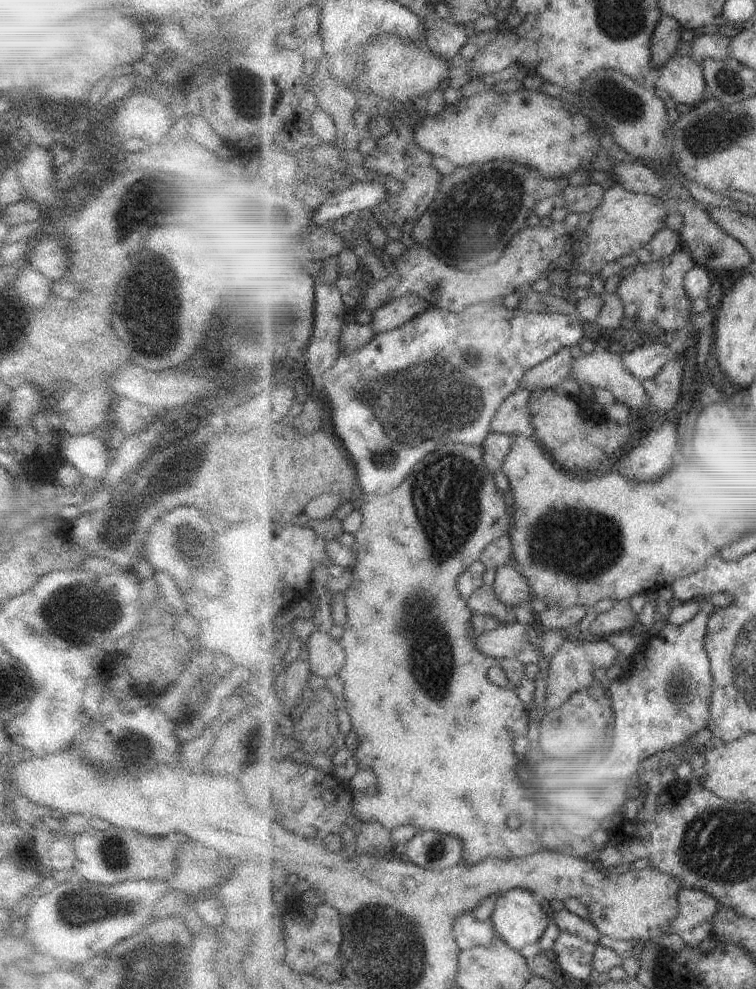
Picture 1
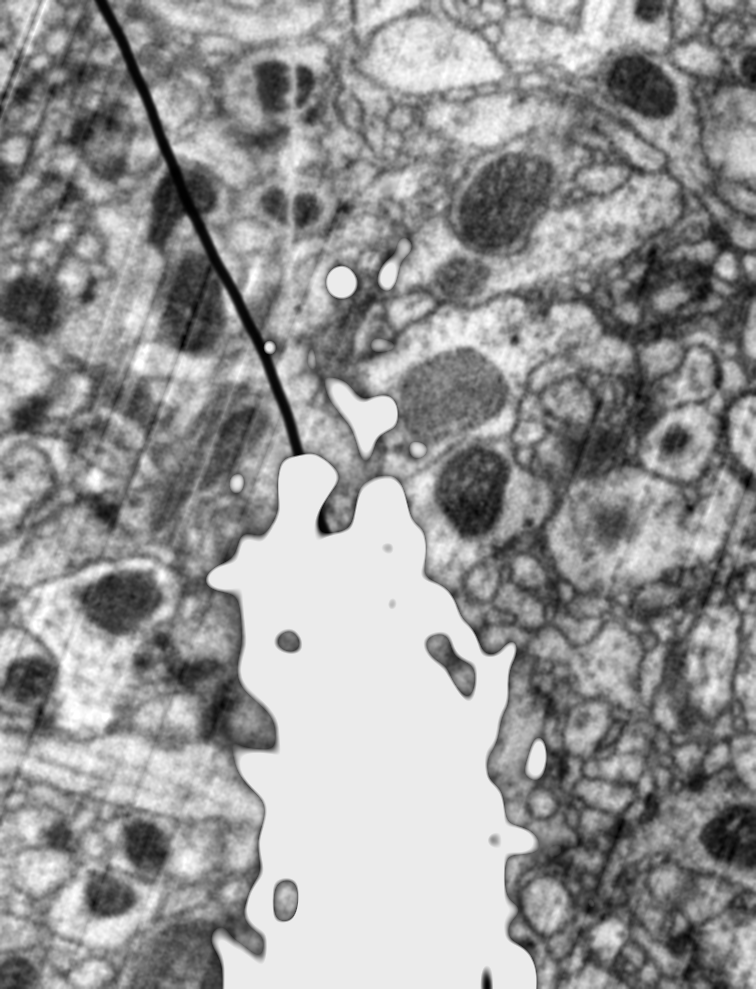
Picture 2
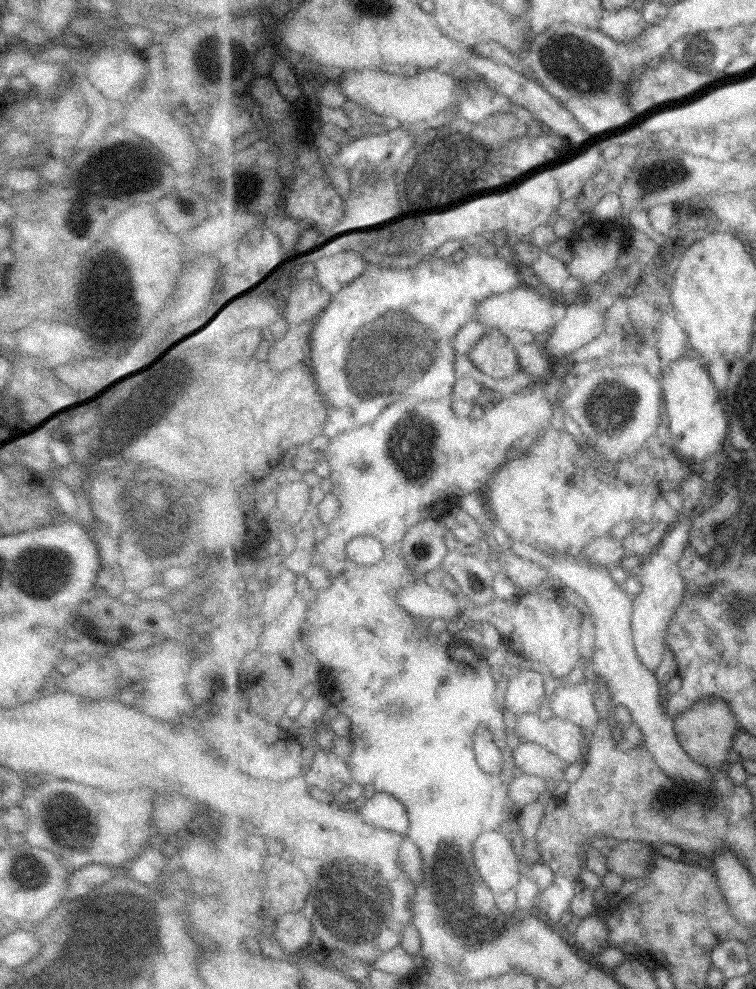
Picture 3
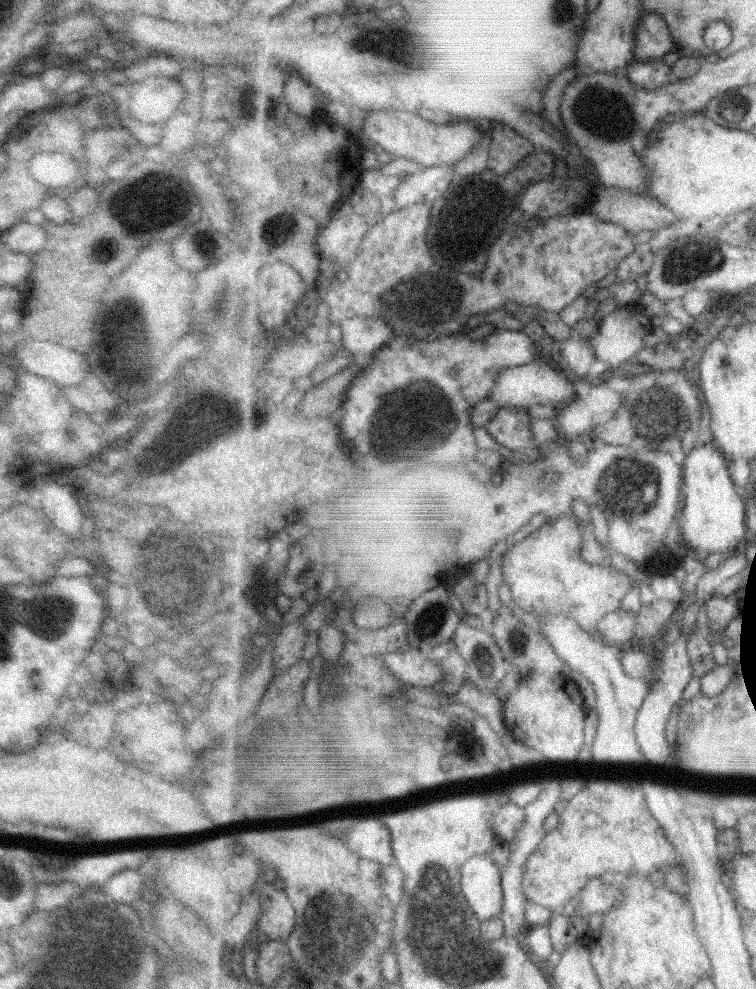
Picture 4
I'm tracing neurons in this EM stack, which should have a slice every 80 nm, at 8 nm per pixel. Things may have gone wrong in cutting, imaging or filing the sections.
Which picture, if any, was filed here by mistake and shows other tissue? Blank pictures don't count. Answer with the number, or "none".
none

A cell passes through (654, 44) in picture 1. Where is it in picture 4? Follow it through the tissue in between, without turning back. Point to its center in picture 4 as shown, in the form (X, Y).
(656, 41)

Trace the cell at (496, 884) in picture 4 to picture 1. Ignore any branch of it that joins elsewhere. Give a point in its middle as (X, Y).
(517, 917)

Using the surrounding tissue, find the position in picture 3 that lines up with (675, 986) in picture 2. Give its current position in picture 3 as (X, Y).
(617, 951)

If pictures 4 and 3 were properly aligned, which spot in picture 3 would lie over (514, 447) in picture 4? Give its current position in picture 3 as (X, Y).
(494, 374)

